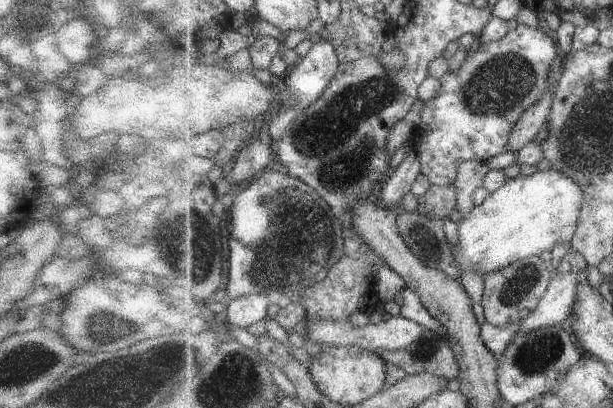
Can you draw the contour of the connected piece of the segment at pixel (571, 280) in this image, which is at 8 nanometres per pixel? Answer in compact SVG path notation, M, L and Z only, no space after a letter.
M585 270L567 273L555 271L547 293L541 298L540 305L522 321L517 335L533 333L557 324L567 325L571 320L579 286L586 279Z

